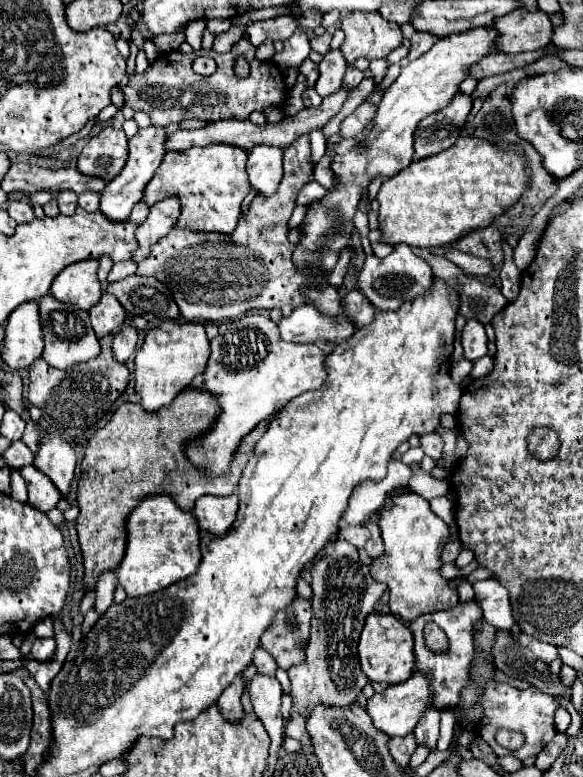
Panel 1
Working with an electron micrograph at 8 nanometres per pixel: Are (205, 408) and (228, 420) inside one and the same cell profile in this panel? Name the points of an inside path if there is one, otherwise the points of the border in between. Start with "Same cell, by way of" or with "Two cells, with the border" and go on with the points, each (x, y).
Two cells, with the border (202, 388), (218, 397), (220, 415), (215, 426), (206, 435), (187, 443)

